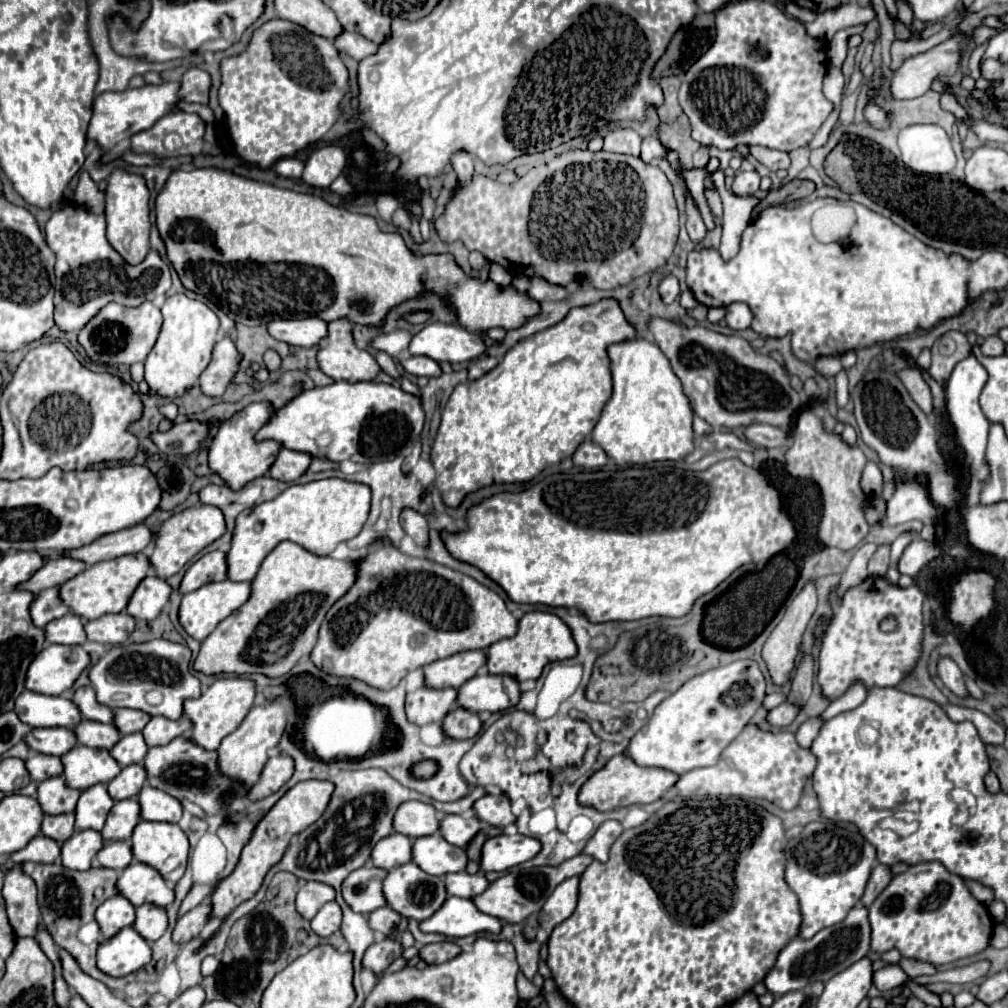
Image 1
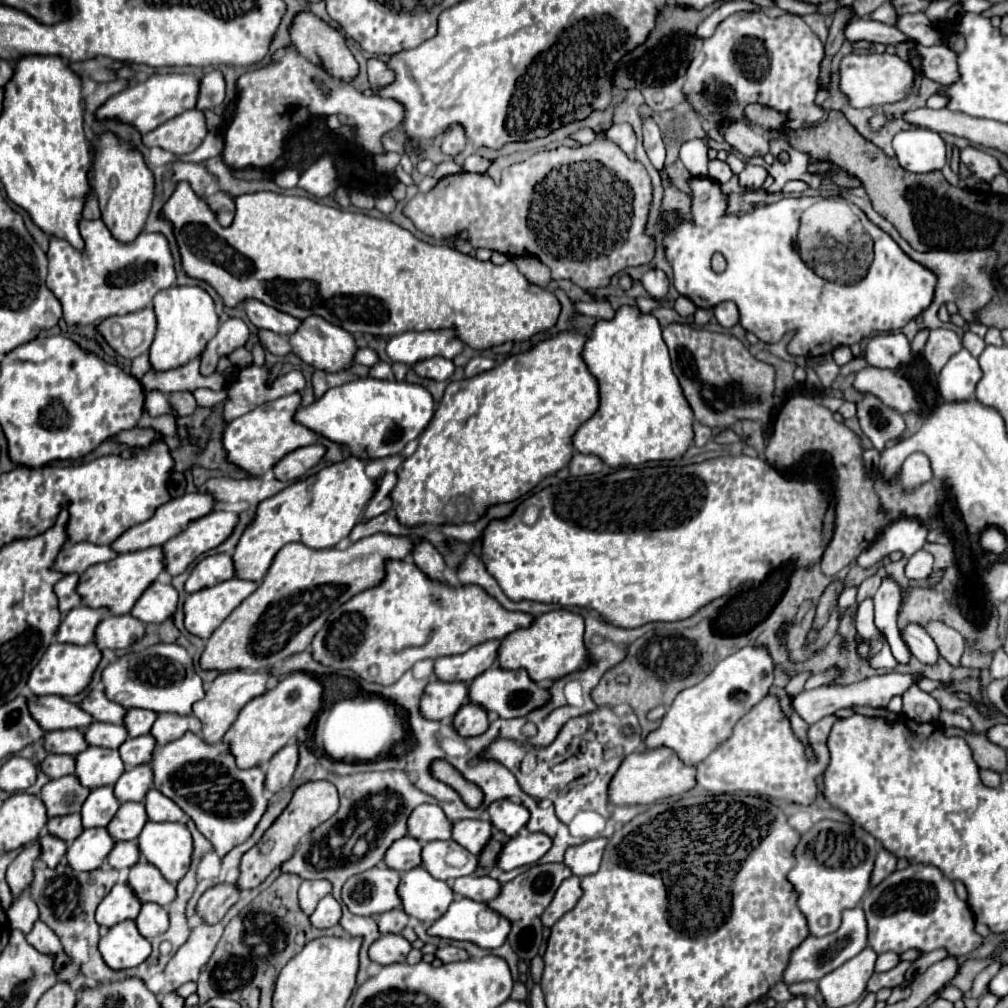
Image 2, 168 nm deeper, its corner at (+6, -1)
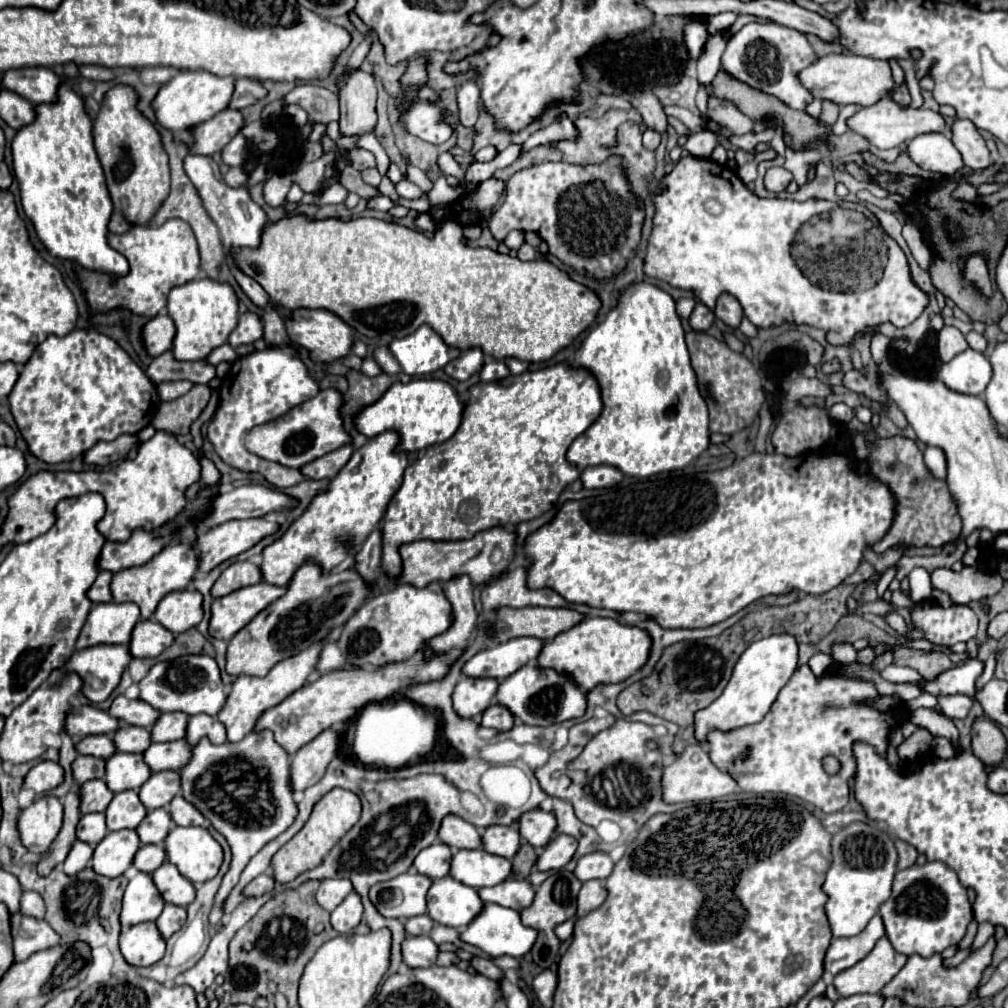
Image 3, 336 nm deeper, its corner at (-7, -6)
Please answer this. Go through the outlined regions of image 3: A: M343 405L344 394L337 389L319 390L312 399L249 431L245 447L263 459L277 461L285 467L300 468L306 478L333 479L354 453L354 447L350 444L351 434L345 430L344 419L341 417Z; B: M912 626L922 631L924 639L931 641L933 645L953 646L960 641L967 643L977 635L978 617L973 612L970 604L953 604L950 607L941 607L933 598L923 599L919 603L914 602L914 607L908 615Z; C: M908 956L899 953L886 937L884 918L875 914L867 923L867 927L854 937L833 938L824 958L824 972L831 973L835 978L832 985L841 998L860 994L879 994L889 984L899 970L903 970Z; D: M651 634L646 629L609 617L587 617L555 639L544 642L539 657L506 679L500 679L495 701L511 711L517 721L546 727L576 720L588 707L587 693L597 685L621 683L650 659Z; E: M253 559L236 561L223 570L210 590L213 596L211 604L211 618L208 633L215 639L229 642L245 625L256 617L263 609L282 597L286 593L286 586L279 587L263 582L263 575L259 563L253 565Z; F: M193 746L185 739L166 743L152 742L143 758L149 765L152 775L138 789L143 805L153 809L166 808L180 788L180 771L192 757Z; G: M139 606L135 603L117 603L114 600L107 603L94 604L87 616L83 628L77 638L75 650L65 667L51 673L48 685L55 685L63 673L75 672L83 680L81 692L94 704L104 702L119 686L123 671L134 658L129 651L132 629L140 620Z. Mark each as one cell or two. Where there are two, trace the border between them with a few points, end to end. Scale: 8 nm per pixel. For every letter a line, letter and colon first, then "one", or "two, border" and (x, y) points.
A: two, border (349, 444), (343, 444), (314, 458), (300, 468)
B: one
C: two, border (885, 936), (881, 936), (865, 956), (833, 975)
D: two, border (535, 660), (540, 666), (554, 668), (568, 674), (586, 693)
E: two, border (262, 582), (243, 586), (214, 598)
F: two, border (179, 771), (165, 769), (152, 773)
G: two, border (128, 645), (100, 643), (76, 650)

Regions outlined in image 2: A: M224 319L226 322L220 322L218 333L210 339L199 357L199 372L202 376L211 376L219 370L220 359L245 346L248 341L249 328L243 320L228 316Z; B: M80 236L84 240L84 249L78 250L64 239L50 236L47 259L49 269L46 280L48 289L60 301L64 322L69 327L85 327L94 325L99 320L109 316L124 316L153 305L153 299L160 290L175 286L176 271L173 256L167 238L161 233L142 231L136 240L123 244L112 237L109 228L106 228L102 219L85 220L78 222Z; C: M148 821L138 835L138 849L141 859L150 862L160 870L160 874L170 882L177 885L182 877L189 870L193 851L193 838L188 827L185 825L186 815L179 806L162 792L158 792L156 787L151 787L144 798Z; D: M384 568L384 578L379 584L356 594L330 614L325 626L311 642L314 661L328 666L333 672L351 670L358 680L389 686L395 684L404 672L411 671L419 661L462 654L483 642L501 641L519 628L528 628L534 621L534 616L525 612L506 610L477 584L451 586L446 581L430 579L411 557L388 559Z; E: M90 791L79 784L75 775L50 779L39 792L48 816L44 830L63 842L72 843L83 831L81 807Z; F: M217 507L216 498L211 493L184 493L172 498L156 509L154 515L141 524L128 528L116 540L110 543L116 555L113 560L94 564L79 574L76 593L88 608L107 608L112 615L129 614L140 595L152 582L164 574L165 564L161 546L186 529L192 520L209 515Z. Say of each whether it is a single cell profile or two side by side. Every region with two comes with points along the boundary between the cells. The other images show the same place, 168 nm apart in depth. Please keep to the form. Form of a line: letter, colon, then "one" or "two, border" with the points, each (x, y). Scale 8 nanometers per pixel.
A: one
B: one
C: two, border (148, 821), (166, 821), (183, 822)
D: one
E: two, border (80, 813), (74, 812), (48, 818)
F: two, border (160, 547), (154, 545), (135, 551), (122, 552), (117, 555)

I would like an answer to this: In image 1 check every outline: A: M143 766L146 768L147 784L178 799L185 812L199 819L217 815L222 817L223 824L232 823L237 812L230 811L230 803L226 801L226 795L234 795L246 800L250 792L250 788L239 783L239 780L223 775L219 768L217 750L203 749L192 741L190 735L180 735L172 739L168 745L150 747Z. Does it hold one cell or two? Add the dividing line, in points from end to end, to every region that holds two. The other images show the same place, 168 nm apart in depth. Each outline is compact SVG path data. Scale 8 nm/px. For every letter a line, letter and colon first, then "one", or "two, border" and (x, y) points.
A: one

